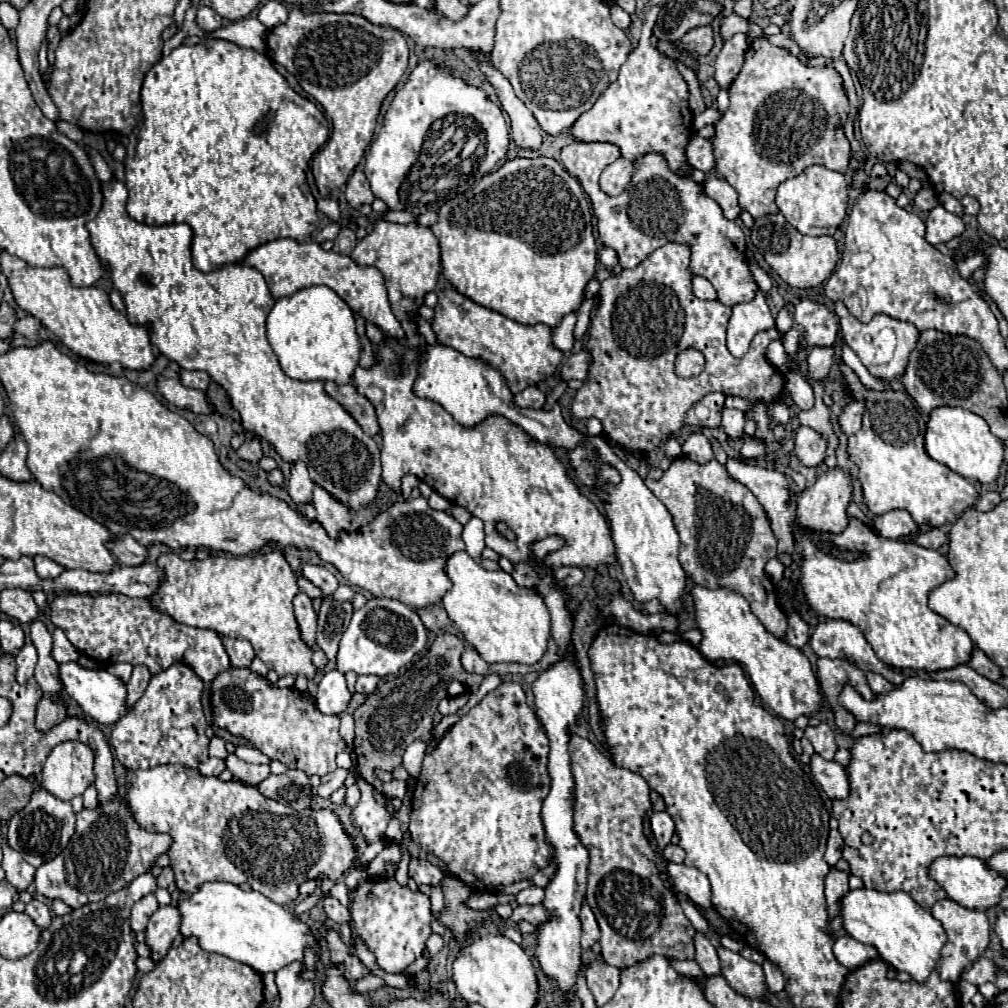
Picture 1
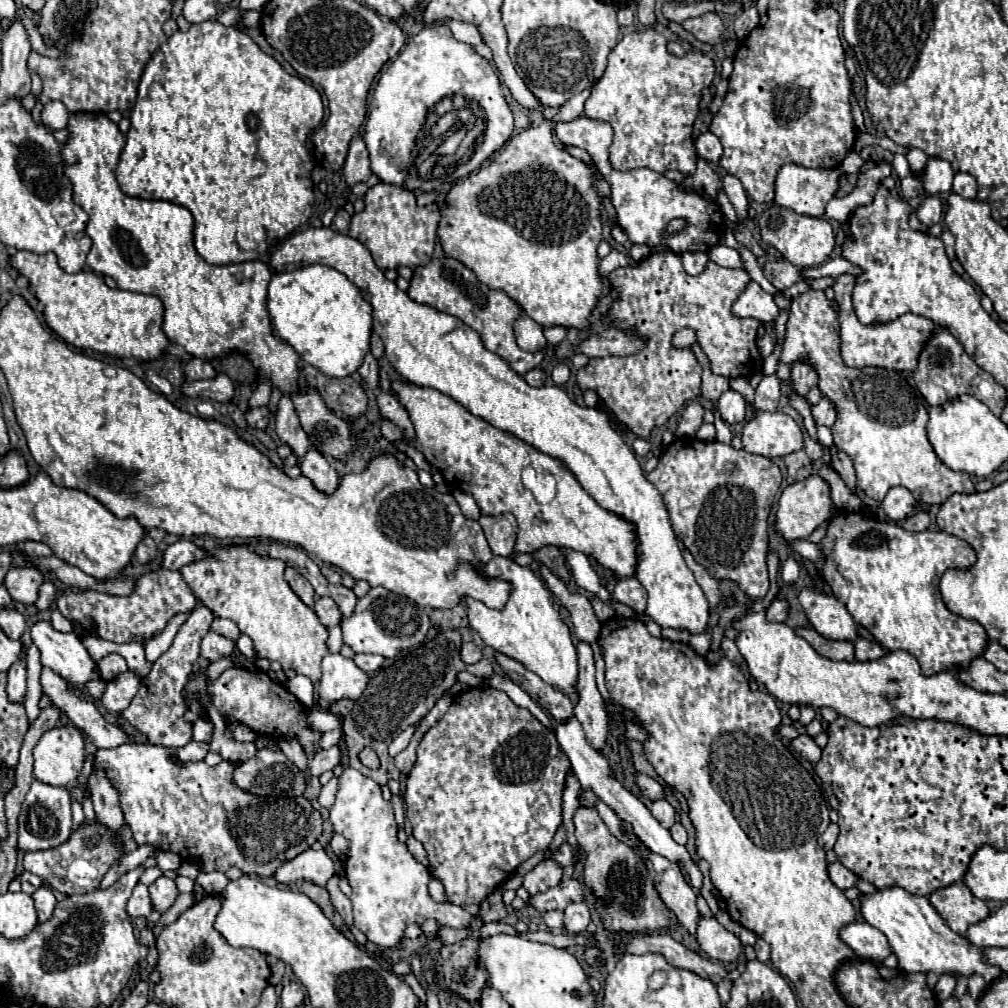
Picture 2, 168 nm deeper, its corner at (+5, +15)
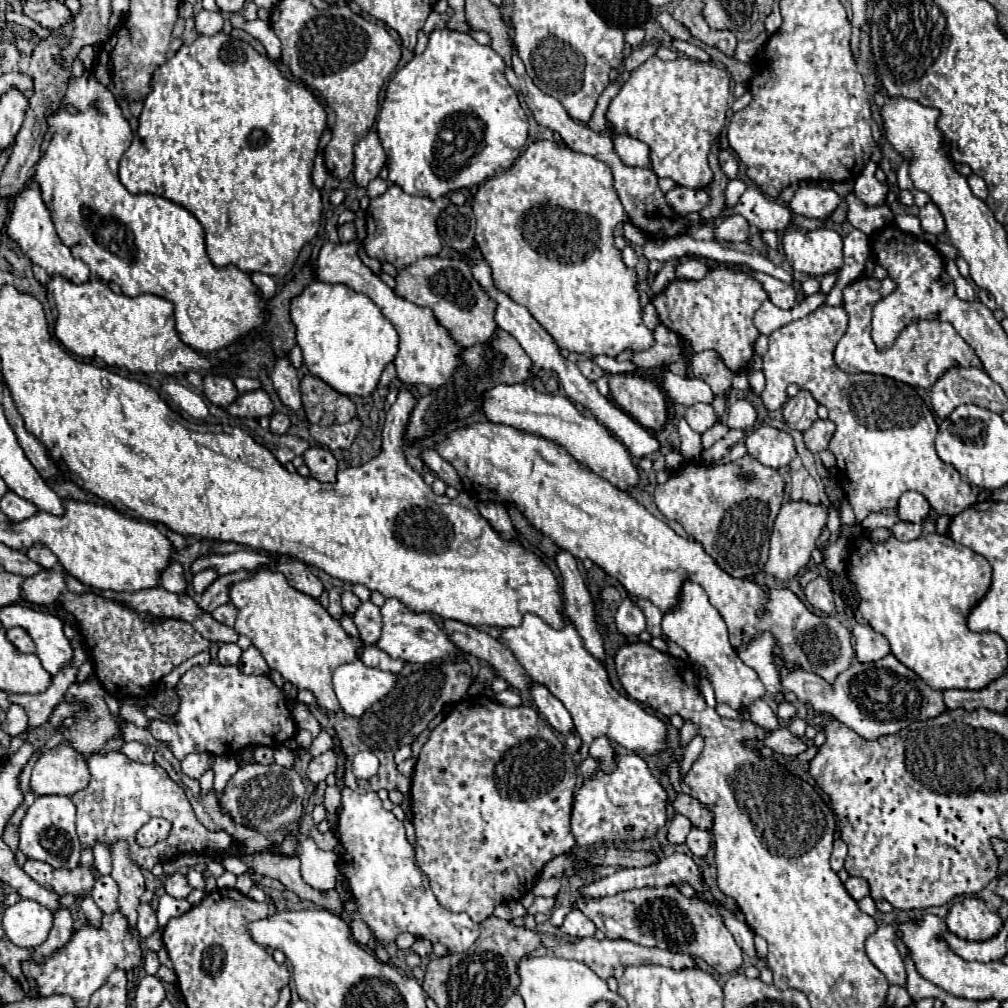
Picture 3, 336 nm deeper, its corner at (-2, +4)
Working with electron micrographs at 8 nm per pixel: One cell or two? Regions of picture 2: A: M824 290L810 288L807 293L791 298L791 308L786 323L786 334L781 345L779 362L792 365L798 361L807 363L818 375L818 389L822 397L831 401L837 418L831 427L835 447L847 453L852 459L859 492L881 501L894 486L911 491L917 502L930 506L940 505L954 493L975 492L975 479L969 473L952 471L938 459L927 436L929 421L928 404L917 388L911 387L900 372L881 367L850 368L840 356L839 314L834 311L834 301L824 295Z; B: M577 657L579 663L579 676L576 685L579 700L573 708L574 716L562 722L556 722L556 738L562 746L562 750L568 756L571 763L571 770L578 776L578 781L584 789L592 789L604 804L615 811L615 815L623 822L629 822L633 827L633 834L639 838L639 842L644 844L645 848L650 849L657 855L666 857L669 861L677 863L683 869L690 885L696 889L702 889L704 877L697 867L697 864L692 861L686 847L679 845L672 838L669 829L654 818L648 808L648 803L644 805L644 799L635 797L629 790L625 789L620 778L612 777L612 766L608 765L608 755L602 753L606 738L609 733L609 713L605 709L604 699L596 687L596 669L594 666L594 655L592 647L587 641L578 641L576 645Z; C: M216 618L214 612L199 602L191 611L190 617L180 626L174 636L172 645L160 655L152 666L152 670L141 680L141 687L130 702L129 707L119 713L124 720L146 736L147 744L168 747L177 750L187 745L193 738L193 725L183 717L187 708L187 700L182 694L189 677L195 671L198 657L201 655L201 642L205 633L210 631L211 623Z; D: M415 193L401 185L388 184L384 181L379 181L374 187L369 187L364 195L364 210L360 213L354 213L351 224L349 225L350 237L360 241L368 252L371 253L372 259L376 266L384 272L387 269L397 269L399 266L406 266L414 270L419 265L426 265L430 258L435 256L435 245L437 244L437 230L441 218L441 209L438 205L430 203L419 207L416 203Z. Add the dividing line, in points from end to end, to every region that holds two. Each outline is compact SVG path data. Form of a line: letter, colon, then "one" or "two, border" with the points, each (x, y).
A: one
B: two, border (574, 715), (581, 725), (587, 742), (601, 753)
C: one
D: one

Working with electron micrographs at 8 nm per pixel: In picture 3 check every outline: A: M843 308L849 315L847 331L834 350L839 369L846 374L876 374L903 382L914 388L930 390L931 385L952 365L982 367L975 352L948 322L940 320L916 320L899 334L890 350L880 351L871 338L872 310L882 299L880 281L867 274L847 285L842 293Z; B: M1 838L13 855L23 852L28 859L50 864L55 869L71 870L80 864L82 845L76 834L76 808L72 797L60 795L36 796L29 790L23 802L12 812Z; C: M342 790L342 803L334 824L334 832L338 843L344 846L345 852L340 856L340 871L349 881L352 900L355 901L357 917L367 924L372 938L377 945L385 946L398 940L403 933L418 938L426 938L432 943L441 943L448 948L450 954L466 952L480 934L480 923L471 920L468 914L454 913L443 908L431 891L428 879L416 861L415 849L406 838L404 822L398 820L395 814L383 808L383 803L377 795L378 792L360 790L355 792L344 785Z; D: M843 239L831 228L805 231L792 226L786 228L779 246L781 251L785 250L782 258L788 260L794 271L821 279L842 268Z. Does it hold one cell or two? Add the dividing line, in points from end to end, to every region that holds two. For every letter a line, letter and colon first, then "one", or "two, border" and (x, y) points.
A: one
B: two, border (36, 797), (26, 809), (18, 828), (17, 846), (19, 849)
C: one
D: one

